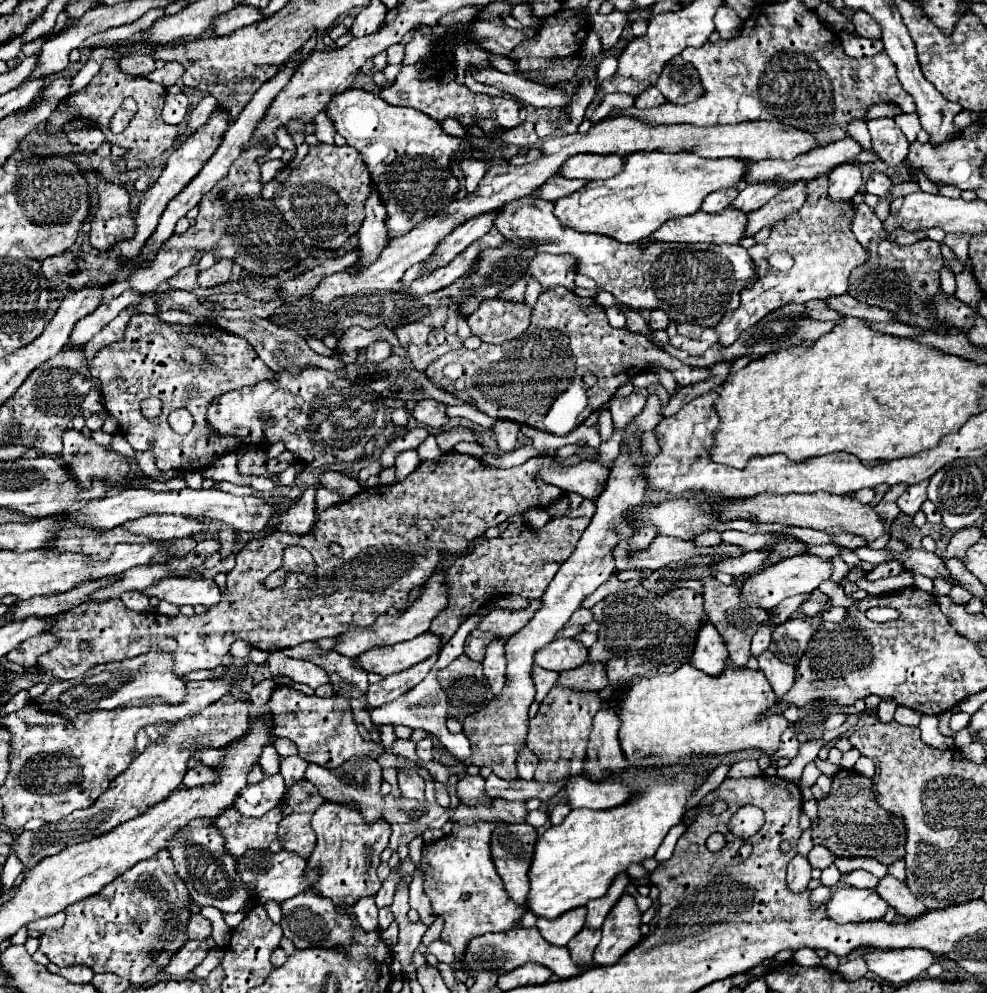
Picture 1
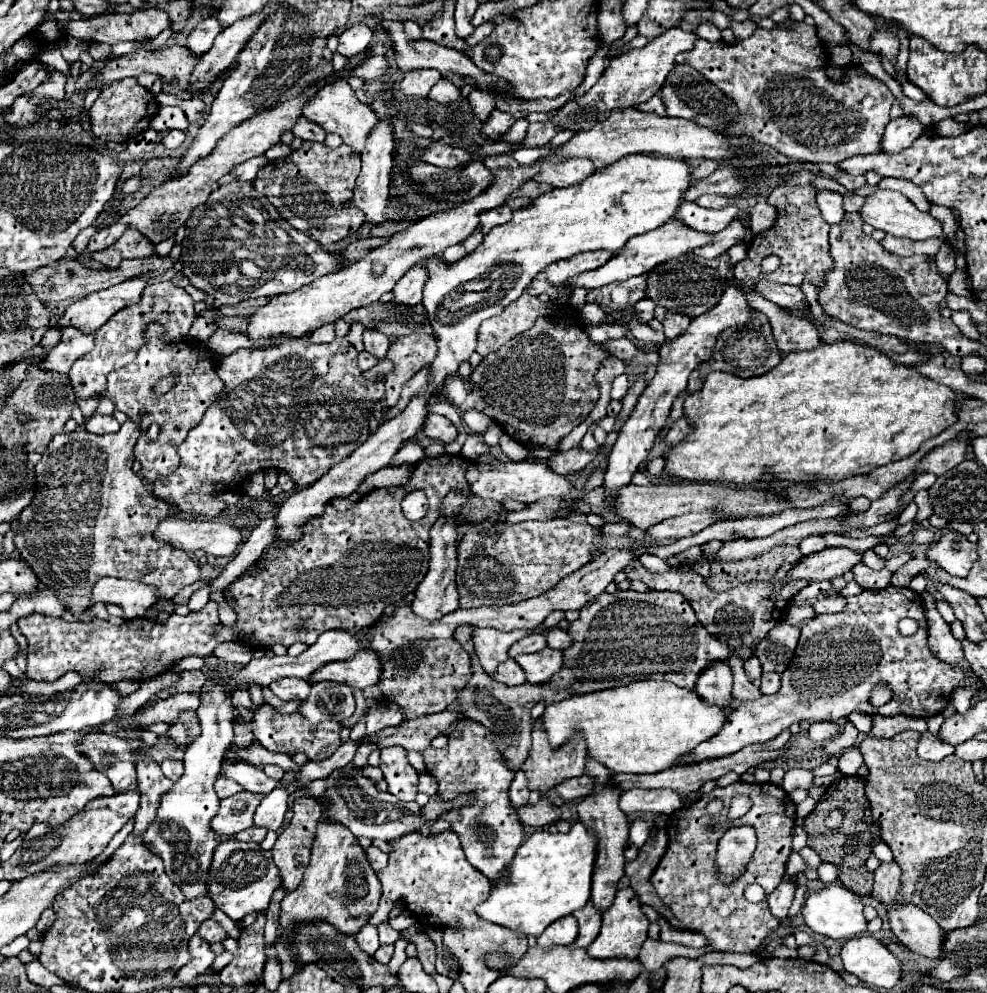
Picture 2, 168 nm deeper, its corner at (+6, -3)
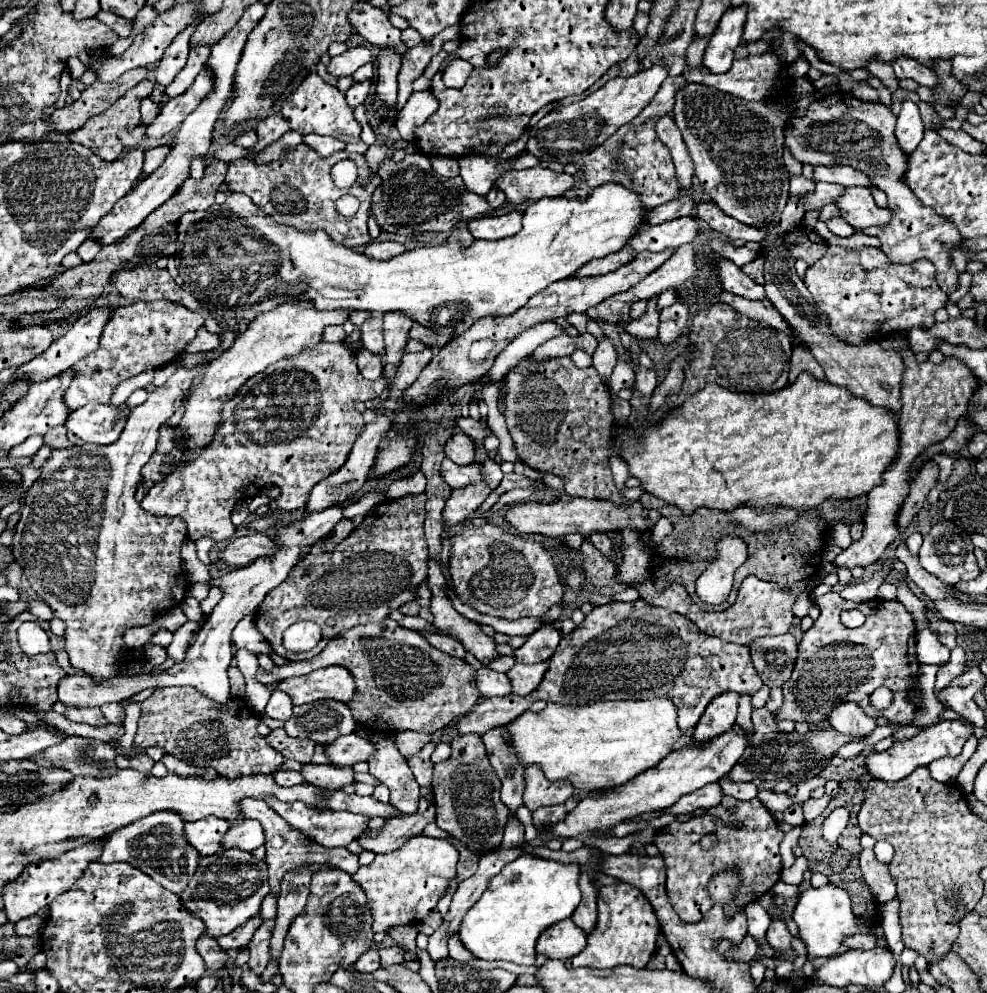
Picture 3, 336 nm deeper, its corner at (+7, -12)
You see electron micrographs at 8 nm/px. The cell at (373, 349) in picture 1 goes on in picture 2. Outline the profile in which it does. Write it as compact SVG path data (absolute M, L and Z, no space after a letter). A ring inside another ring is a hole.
M365 328L365 332L363 332L363 344L365 344L365 350L369 354L373 354L375 358L381 360L381 358L385 358L391 340L389 340L389 336L381 334L375 328Z

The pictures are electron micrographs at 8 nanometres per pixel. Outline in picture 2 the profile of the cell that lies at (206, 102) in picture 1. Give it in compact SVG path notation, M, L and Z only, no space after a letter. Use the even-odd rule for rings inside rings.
M169 130L165 136L163 136L163 146L165 148L169 148L169 150L175 150L175 148L179 148L181 144L183 144L183 140L185 140L185 134L181 132L181 130Z

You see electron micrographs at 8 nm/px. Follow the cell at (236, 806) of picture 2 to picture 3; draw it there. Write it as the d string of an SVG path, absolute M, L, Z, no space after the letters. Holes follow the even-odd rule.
M204 817L200 821L186 823L186 837L194 849L200 849L202 855L214 855L222 851L222 837L232 827L232 821L220 817Z

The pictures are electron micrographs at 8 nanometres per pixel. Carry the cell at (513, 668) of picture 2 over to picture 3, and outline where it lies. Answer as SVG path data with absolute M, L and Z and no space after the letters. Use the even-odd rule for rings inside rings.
M484 667L476 671L476 687L484 697L504 697L512 693L512 683L506 673L498 673Z

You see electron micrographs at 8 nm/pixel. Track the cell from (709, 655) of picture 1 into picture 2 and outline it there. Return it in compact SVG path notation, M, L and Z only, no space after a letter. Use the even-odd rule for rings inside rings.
M717 662L713 666L709 666L705 672L699 674L697 680L697 688L695 692L713 706L719 708L729 708L733 702L733 676L731 676L731 668L727 662Z

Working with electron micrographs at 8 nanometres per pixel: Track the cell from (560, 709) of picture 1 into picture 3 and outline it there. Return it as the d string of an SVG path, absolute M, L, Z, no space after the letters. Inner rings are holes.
M540 765L526 767L526 789L524 789L524 805L534 811L544 805L564 803L574 795L574 787L568 781L548 781L540 769Z

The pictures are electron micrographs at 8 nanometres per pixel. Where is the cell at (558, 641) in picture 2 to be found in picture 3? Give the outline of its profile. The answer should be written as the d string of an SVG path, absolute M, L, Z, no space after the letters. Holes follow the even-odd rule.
M544 625L538 631L534 631L520 649L514 651L516 661L522 661L522 663L548 661L556 651L558 641L560 641L558 629L554 625Z

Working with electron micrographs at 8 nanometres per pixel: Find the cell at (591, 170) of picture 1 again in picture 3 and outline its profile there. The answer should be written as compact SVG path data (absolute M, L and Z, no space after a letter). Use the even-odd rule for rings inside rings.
M532 167L522 171L508 171L500 181L496 181L496 187L500 187L508 201L522 203L522 201L536 201L540 197L556 197L562 195L566 189L572 189L576 185L576 177L570 173L556 173L548 167Z

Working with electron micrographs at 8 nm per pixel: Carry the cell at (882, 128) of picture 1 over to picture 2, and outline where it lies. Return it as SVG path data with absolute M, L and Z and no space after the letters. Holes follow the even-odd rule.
M903 114L895 120L891 120L885 128L883 134L883 152L885 154L897 154L905 148L909 148L913 144L913 140L917 140L923 132L923 124L913 116L913 114Z

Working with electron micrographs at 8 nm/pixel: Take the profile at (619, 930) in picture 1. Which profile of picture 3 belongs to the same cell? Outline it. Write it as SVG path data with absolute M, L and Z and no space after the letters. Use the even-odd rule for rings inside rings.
M618 883L610 887L602 887L598 891L598 923L592 935L588 935L588 945L582 953L568 959L570 967L594 967L608 969L616 965L632 965L646 967L648 959L656 949L656 935L660 931L660 923L656 921L654 909L644 901L644 895L630 885Z

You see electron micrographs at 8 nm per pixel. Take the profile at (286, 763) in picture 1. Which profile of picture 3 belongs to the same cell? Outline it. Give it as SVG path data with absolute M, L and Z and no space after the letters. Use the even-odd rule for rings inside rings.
M244 819L240 825L232 825L228 831L228 837L224 837L224 849L238 847L244 851L254 851L256 847L264 845L266 835L256 819Z

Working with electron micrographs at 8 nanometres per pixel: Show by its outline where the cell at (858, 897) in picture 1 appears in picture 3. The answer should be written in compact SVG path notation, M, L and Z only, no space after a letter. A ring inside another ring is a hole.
M826 885L820 889L808 889L798 897L796 911L792 919L798 925L800 939L806 943L806 949L814 957L832 957L840 951L846 937L856 933L870 933L870 925L866 925L860 917L852 913L850 897L836 885Z

